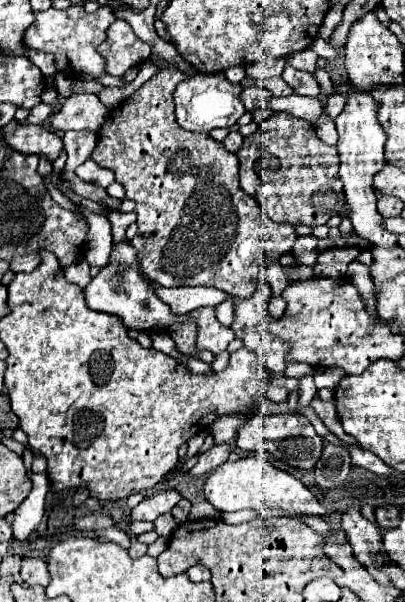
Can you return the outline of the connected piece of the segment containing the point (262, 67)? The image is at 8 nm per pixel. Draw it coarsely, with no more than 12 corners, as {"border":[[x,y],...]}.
{"border":[[263,59],[247,65],[253,79],[281,75],[285,59]]}

